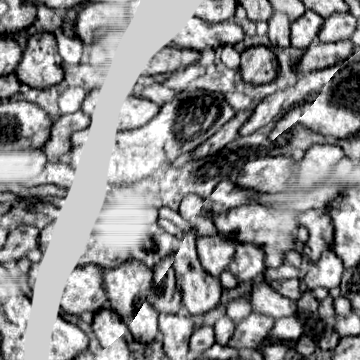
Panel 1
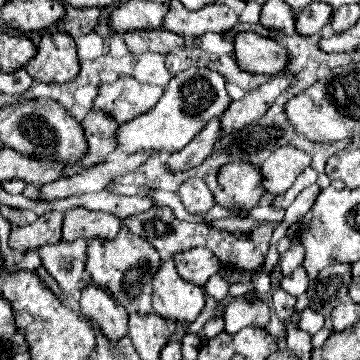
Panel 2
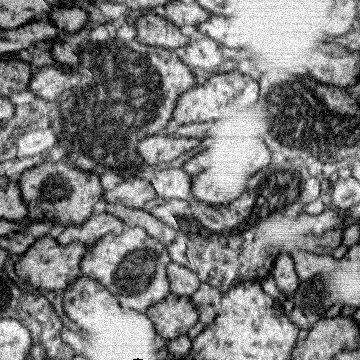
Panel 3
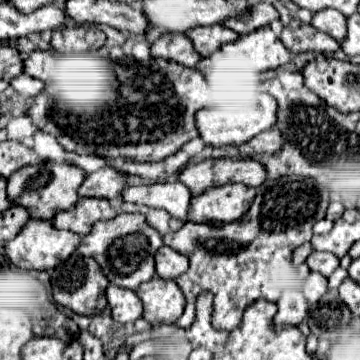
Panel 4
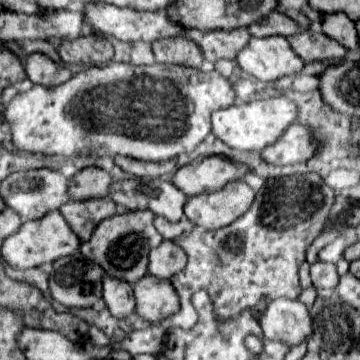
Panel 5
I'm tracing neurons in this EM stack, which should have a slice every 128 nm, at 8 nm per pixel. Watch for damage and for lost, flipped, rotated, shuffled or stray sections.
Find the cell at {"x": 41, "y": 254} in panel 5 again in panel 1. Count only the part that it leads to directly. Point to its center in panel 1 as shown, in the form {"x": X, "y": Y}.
{"x": 79, "y": 290}

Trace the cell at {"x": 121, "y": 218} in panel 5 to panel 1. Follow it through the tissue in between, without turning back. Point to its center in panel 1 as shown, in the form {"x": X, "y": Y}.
{"x": 132, "y": 291}

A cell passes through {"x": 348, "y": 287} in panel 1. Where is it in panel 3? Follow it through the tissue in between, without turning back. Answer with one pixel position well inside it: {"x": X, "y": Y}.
{"x": 317, "y": 297}

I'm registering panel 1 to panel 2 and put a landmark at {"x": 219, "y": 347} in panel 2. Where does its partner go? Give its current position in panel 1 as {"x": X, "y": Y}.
{"x": 244, "y": 341}

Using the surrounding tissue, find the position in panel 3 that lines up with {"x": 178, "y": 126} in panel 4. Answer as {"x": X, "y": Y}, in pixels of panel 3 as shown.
{"x": 170, "y": 110}

